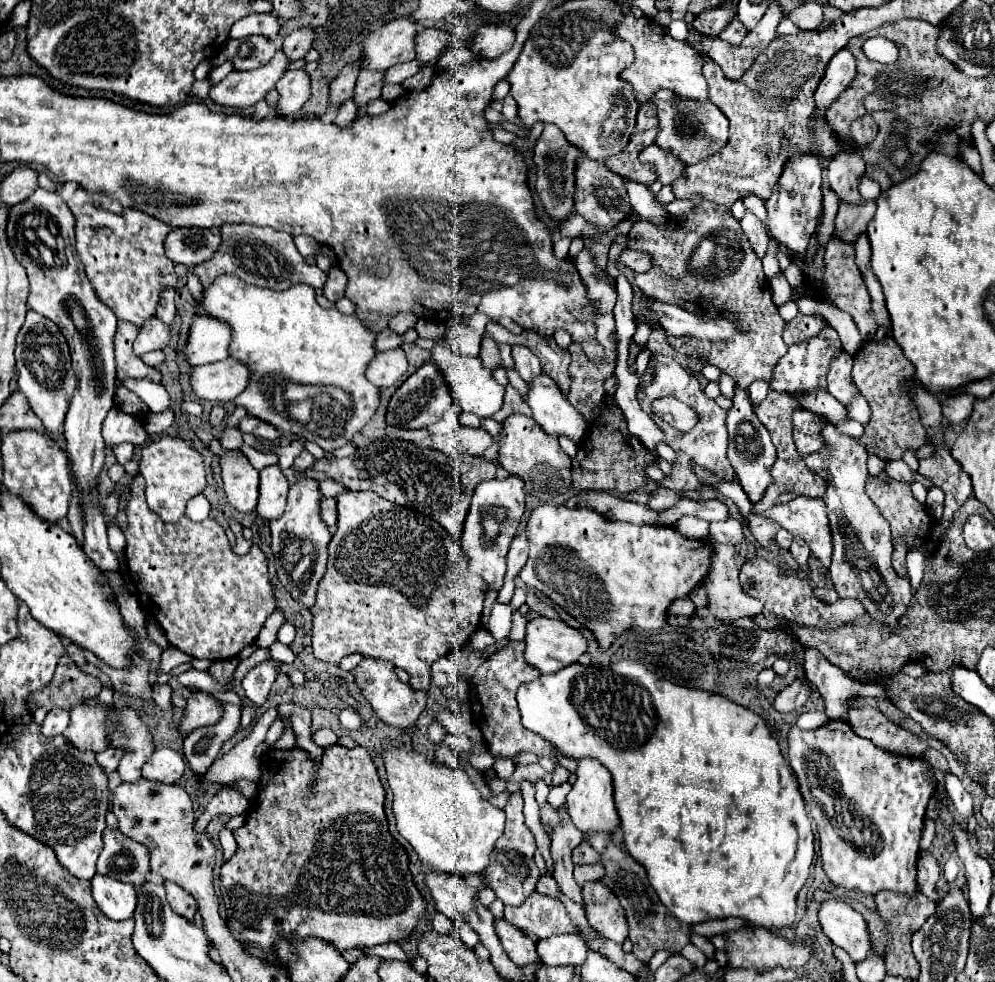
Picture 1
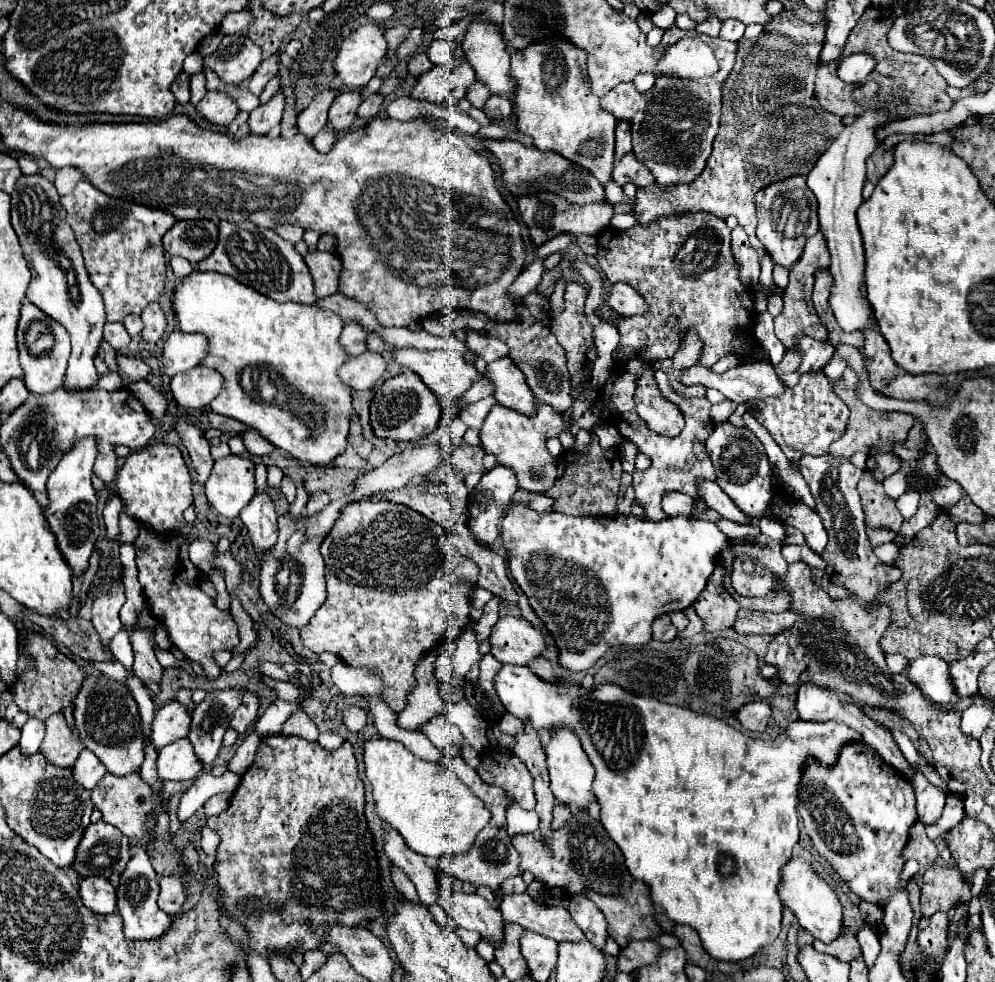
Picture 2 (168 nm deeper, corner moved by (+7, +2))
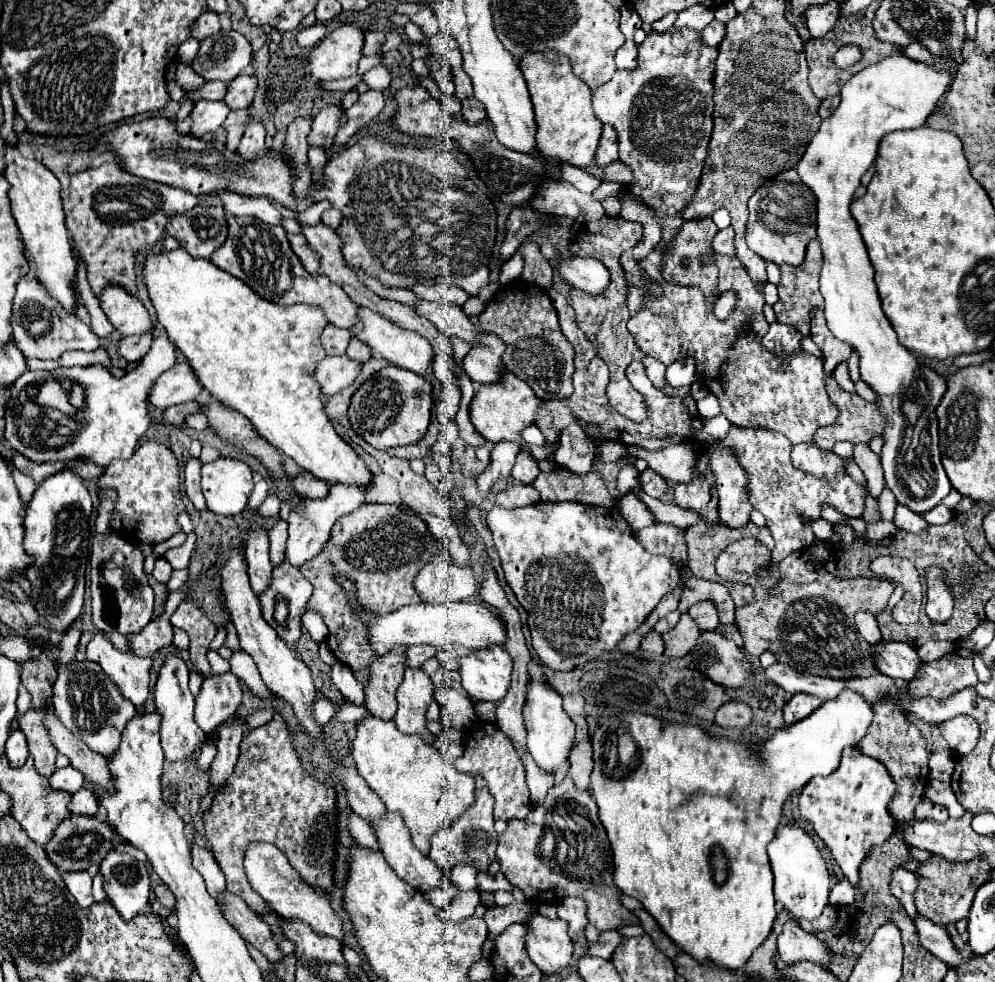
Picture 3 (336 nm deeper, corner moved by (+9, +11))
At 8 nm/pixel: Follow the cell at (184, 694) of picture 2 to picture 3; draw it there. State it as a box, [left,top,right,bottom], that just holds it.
[154,657,206,761]

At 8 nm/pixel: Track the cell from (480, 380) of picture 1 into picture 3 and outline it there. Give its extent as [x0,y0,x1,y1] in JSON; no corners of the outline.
[356,309,434,377]

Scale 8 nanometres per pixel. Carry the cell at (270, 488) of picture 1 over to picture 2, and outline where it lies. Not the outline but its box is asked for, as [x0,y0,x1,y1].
[240,492,278,558]

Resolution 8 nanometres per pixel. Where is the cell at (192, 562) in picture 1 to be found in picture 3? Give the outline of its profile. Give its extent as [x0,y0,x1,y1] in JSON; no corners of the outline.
[170,599,218,675]

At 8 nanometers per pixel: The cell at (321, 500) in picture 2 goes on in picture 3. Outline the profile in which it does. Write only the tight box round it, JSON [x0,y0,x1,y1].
[294,473,330,497]

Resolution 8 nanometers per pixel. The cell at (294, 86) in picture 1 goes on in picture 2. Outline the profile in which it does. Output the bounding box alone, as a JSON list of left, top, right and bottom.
[250,92,284,134]

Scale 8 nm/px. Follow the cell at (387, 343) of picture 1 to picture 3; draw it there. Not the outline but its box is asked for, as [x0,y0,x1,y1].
[322,325,352,355]

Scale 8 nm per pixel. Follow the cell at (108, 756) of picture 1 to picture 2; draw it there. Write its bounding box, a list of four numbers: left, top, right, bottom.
[72,748,106,790]

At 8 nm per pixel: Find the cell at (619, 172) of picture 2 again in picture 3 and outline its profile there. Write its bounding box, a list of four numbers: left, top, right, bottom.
[586,161,632,185]

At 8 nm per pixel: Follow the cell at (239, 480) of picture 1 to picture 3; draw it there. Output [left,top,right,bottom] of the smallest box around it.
[202,457,252,513]

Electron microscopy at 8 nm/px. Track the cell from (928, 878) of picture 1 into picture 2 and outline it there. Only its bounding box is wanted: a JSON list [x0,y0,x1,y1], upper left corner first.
[922,868,972,916]

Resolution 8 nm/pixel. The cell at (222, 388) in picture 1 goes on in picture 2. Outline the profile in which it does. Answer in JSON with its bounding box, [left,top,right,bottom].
[170,364,224,410]

